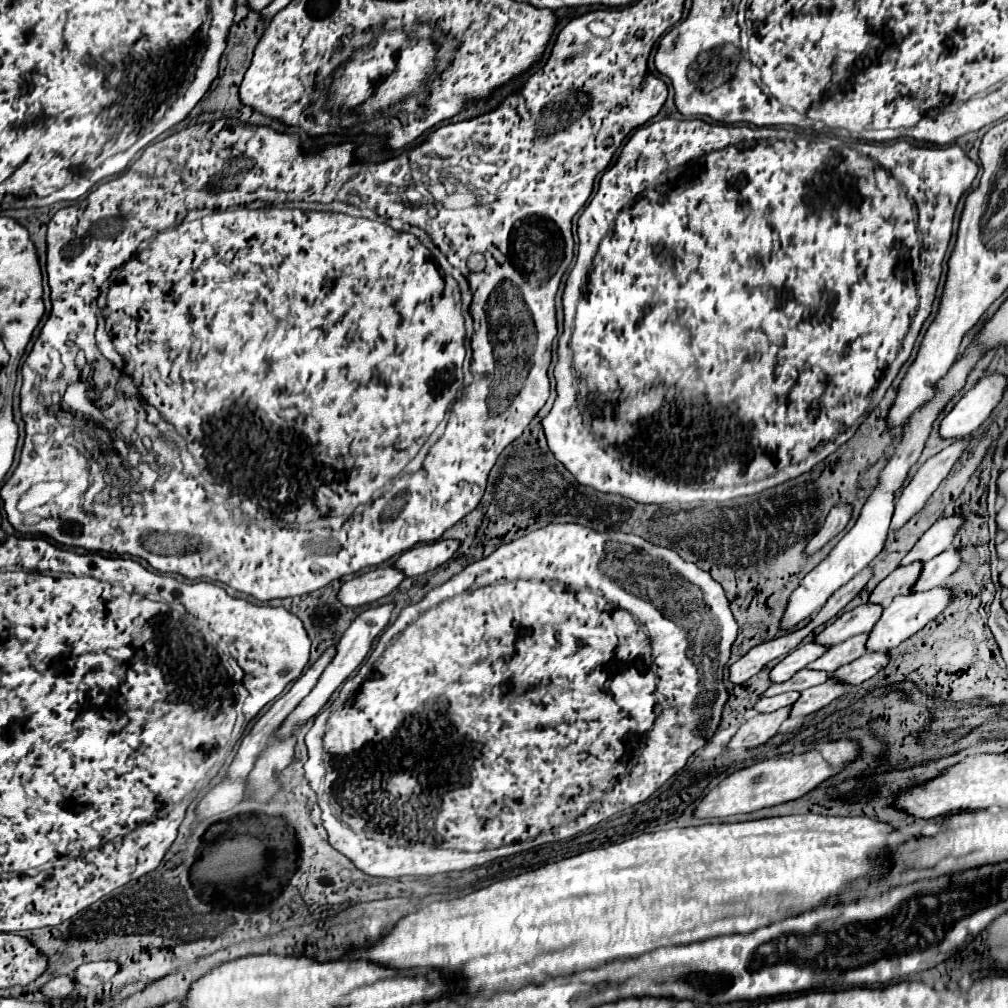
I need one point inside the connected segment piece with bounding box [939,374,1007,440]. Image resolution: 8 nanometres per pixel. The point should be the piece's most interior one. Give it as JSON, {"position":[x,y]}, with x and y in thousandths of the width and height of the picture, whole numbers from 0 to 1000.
{"position":[965,406]}

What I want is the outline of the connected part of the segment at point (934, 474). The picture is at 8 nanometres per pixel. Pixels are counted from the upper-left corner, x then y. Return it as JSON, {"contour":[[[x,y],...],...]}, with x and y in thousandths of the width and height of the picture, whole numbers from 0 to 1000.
{"contour":[[[959,435],[945,438],[943,442],[934,446],[930,452],[922,454],[912,464],[912,468],[906,472],[906,476],[894,486],[894,492],[888,496],[888,508],[882,528],[888,528],[894,522],[898,522],[918,502],[922,492],[930,486],[930,482],[938,476],[947,456],[953,452],[959,438],[961,438]]]}

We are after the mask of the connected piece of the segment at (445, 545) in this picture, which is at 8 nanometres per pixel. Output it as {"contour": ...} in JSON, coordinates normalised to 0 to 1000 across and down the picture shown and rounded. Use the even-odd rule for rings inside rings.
{"contour":[[[434,536],[430,540],[418,540],[400,548],[390,562],[404,573],[416,571],[441,560],[453,544],[455,544],[453,536]]]}

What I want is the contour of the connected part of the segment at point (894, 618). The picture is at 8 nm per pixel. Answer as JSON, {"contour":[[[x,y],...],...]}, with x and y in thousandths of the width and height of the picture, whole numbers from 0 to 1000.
{"contour":[[[936,581],[924,583],[920,587],[910,587],[910,589],[900,589],[900,591],[888,591],[884,595],[884,599],[876,603],[874,613],[870,615],[868,623],[862,627],[860,645],[864,645],[864,647],[878,647],[878,645],[884,645],[884,643],[892,641],[896,635],[900,635],[902,631],[906,631],[908,627],[912,627],[920,617],[924,617],[943,597],[943,593],[945,593],[943,585],[939,585]]]}

